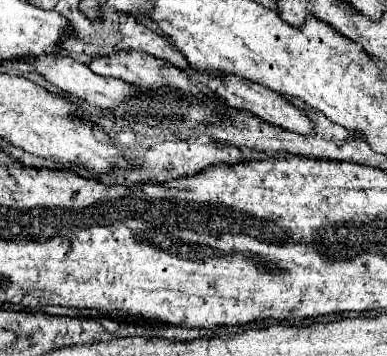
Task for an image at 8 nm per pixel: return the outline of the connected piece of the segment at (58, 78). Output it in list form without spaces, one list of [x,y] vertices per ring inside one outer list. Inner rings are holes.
[[[41,54],[39,58],[29,58],[29,56],[21,56],[19,58],[25,64],[33,64],[33,68],[53,86],[57,86],[61,92],[73,94],[81,100],[85,100],[87,104],[99,106],[99,108],[115,108],[119,106],[127,96],[137,96],[139,92],[135,88],[131,88],[129,84],[125,84],[123,80],[117,78],[107,78],[107,76],[99,76],[95,72],[89,70],[89,66],[85,66],[83,62],[65,56],[65,54]]]

